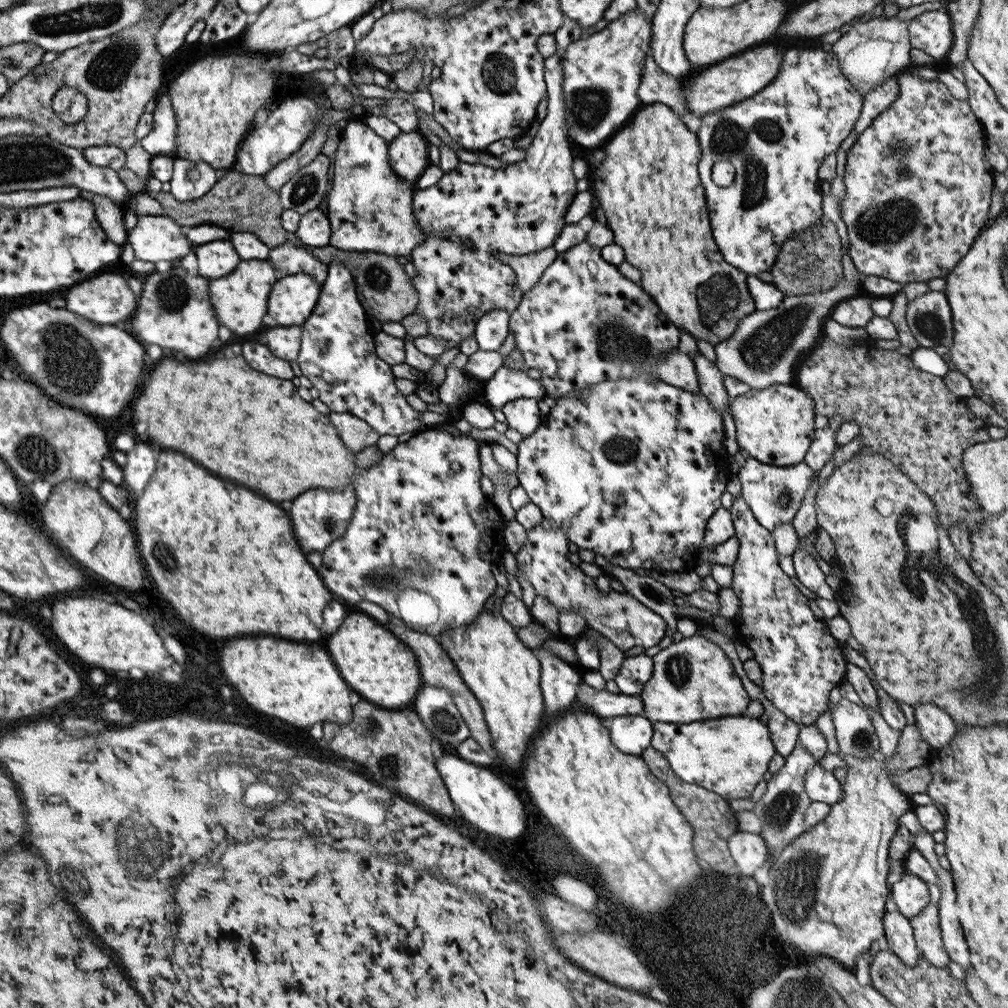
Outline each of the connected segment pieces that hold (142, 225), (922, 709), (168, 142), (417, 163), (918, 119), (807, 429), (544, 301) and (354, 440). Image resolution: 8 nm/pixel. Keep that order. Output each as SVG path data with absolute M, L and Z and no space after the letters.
M138 215L137 219L136 226L127 232L136 259L153 263L158 260L179 262L194 250L181 225L168 215Z
M918 703L913 708L916 727L922 738L934 749L947 748L947 744L958 734L952 717L932 703Z
M158 95L156 110L153 113L154 126L146 138L139 142L146 153L155 155L174 155L176 151L177 121L169 95Z
M418 129L410 133L401 133L390 142L388 154L396 177L408 183L415 184L430 165L428 141Z
M915 65L900 71L896 80L899 94L892 102L890 108L886 108L878 114L872 124L859 134L858 140L848 150L846 164L844 166L845 195L839 204L841 218L846 224L848 240L850 241L850 257L857 270L865 275L881 276L898 284L908 282L927 282L933 278L945 278L945 276L968 254L968 250L974 244L974 240L981 230L989 222L990 202L992 202L992 188L994 186L995 172L986 159L986 132L974 112L970 109L967 101L958 100L950 94L950 90L939 79L926 80L917 75Z
M795 385L751 389L730 400L736 440L752 458L772 466L802 463L815 437L815 402Z
M584 240L581 244L574 246L572 249L566 250L564 253L559 253L546 267L542 273L540 280L522 295L522 300L518 308L509 314L509 330L515 338L515 348L517 348L524 357L526 368L537 368L541 372L541 383L544 392L547 396L552 398L565 397L566 394L577 395L580 390L584 390L586 386L594 384L594 382L602 382L602 380L618 380L618 378L638 378L642 375L649 377L656 377L658 373L651 370L653 362L649 359L650 355L658 355L663 357L672 349L678 349L679 338L681 330L674 323L669 322L665 314L659 309L659 306L654 302L654 299L641 286L640 283L635 283L626 279L618 270L617 266L606 262L601 257L600 249L590 245L588 241Z
M330 411L327 417L338 431L344 446L352 452L360 452L377 444L380 435L367 422L353 414Z

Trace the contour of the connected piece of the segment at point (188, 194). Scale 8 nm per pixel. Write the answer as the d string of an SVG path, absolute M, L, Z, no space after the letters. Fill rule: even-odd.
M174 157L170 193L179 201L200 198L218 182L215 171L209 164Z

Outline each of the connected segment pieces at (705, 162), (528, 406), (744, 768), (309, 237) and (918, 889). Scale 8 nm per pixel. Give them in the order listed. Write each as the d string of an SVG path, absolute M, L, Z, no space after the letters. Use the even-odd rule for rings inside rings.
M794 47L784 54L778 74L765 89L724 110L710 111L708 116L701 118L702 125L697 133L702 150L698 175L705 191L714 241L728 264L748 275L770 271L787 238L821 223L822 194L819 192L818 169L824 158L836 153L853 132L863 102L864 96L842 74L834 51ZM720 160L728 160L736 173L734 182L726 188L720 188L712 181L712 166Z
M517 398L501 406L500 410L507 418L507 426L517 430L524 437L532 435L544 421L540 417L537 400L533 398Z
M726 716L714 718L704 722L690 724L674 724L671 722L652 721L651 745L661 752L669 762L669 767L682 779L690 784L697 784L710 792L715 792L725 799L750 799L756 785L768 772L768 763L777 753L772 742L769 729L760 719L746 718L746 716Z
M316 207L301 215L295 235L308 247L326 247L331 237L331 222L323 207Z
M904 874L899 881L890 884L890 887L896 908L908 920L912 920L930 903L928 886L916 875Z

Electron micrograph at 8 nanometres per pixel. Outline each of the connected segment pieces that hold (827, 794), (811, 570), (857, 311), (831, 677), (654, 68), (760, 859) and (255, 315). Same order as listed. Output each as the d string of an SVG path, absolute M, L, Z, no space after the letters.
M816 763L805 776L805 791L814 802L834 805L843 798L843 786L833 772L824 770Z
M800 543L798 548L793 552L793 565L796 571L796 576L802 584L816 592L822 599L829 601L834 600L835 592L830 589L826 583L824 572L818 567L816 559L814 559L814 550L803 547Z
M854 297L852 299L848 299L846 301L842 301L838 303L831 312L829 316L832 320L838 322L842 326L847 326L848 328L862 328L868 324L868 321L874 316L874 312L871 309L874 306L874 300L864 300L863 298Z
M740 495L733 498L729 511L733 516L735 537L740 543L736 562L731 566L733 568L731 588L740 600L739 615L735 619L738 631L748 636L747 646L754 653L753 660L760 665L762 688L766 698L795 723L801 726L814 725L817 718L829 710L828 696L832 688L838 688L844 681L848 663L841 647L843 643L830 634L825 620L814 616L810 609L810 600L801 594L792 583L792 579L782 571L771 533L758 524L750 507Z
M647 54L639 89L637 92L641 105L664 103L679 117L688 116L686 92L683 83L664 74L656 61Z
M738 830L728 838L727 845L739 868L738 874L747 877L754 876L770 856L766 841L759 834Z
M241 260L226 276L209 281L209 297L217 319L228 326L236 336L248 336L260 332L262 318L267 313L270 291L277 281L276 269L266 260Z

